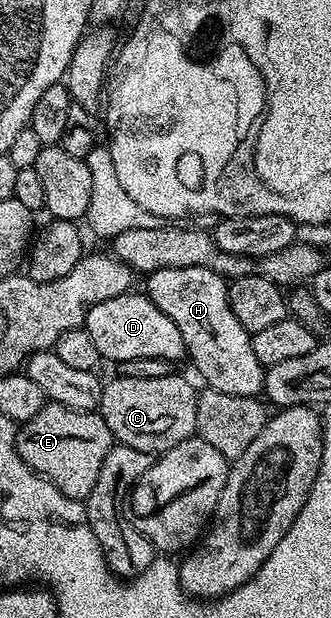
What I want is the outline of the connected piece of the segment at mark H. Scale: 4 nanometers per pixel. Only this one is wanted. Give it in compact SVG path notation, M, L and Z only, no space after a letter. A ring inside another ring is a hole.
M167 267L144 278L144 292L179 327L179 335L183 335L185 352L188 360L193 360L199 376L205 380L204 384L211 389L218 389L227 395L243 395L244 397L257 397L265 387L265 369L255 359L253 338L250 333L235 319L235 311L231 311L229 302L229 286L226 278L221 274L204 269L203 267Z

